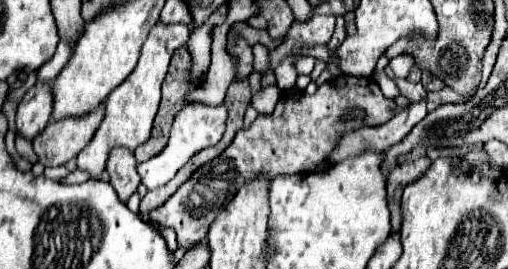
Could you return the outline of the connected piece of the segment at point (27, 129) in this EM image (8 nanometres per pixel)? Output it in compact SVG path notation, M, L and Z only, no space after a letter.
M34 85L26 91L24 99L18 105L16 113L16 133L24 139L34 139L46 123L50 121L52 113L52 85Z

